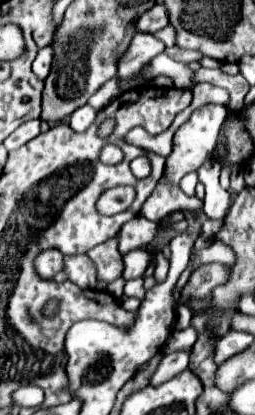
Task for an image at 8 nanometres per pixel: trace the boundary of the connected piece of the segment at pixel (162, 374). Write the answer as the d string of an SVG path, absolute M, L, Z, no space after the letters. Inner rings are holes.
M190 350L164 354L162 362L158 364L158 370L150 378L150 384L160 384L168 378L174 378L174 374L178 374L178 372L184 372L188 368L188 358L190 358Z

